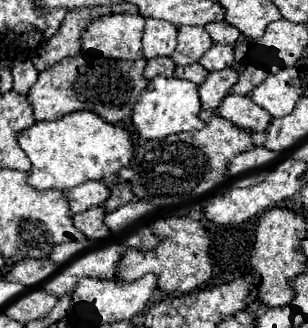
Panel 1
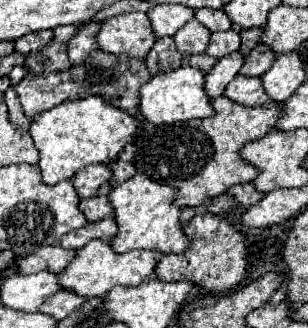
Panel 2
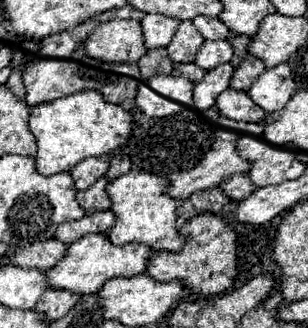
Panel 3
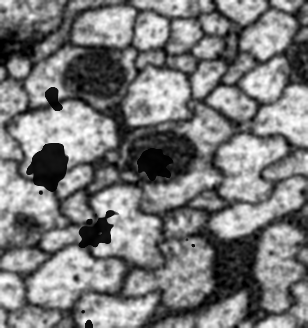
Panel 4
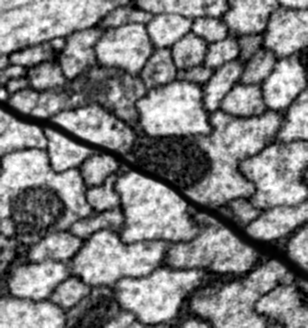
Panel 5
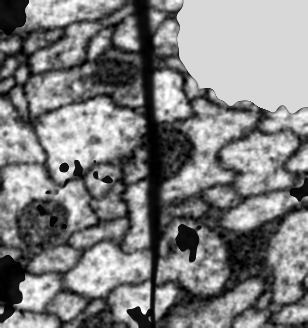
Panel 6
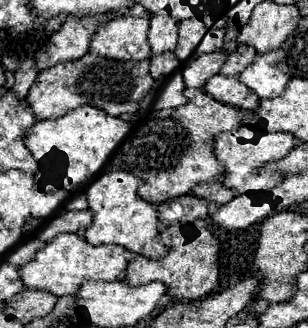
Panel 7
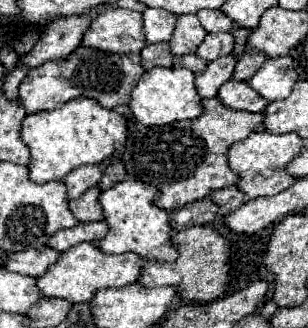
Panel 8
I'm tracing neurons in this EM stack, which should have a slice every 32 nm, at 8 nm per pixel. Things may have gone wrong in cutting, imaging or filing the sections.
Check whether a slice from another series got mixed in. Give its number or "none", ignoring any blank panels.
none

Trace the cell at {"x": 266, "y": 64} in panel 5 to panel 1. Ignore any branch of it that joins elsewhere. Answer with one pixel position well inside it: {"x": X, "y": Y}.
{"x": 252, "y": 77}

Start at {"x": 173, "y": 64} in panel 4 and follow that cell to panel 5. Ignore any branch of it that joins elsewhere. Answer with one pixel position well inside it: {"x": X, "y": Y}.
{"x": 200, "y": 74}

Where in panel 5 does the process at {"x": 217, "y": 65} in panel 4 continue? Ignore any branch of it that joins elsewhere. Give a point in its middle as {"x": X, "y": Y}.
{"x": 226, "y": 78}

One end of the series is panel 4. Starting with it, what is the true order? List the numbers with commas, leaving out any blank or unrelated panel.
4, 1, 7, 8, 3, 6, 2, 5

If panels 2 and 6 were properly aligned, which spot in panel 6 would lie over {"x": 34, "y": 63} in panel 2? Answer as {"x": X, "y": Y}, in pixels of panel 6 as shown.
{"x": 44, "y": 62}

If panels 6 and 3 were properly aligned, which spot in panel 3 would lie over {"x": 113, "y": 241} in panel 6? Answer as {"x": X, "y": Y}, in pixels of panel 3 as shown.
{"x": 104, "y": 233}

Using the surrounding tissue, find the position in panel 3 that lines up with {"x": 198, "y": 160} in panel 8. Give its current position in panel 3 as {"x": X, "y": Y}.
{"x": 203, "y": 149}

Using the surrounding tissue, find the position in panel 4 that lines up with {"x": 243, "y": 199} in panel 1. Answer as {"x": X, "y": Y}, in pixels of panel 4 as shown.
{"x": 252, "y": 212}

